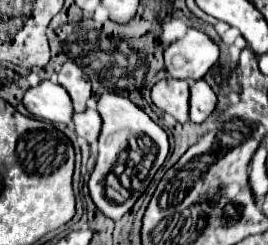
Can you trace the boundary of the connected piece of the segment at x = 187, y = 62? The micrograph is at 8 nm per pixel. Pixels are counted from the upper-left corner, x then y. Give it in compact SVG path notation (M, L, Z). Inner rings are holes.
M189 28L187 34L175 40L165 50L165 68L173 78L203 78L207 70L217 62L217 44L197 28Z

